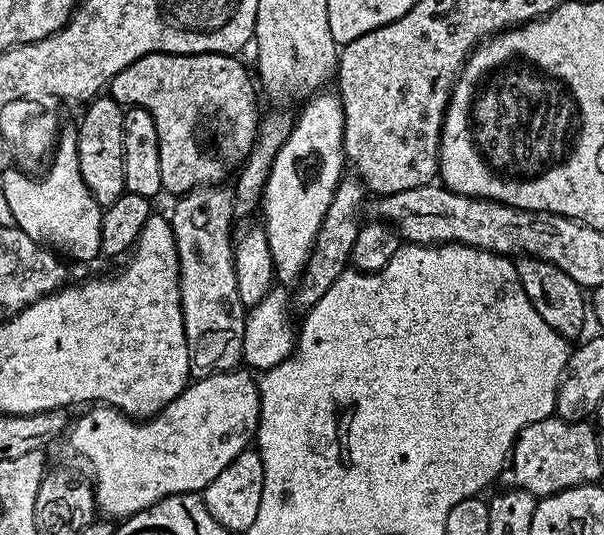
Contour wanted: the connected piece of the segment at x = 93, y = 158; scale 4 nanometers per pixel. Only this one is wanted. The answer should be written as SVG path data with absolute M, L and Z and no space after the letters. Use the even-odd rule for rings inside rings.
M96 97L86 104L87 112L77 123L79 132L79 164L89 193L99 202L100 207L113 205L117 197L127 191L125 185L125 145L123 144L124 108L110 97Z

